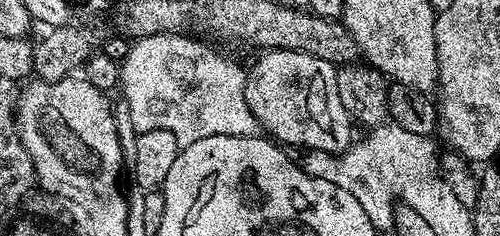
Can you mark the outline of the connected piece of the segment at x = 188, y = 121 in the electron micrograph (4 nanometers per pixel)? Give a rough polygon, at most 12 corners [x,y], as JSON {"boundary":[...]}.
{"boundary":[[183,33],[136,38],[133,129],[180,148],[259,135],[247,71]]}

